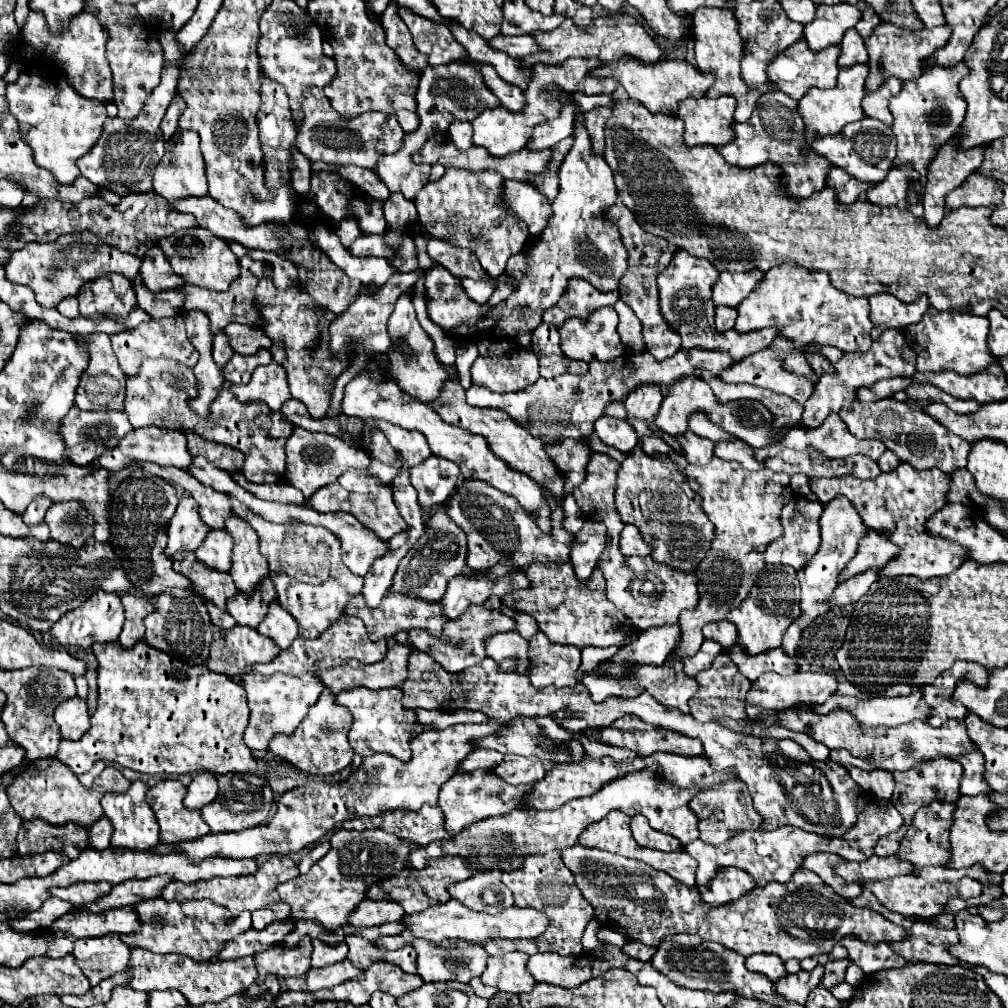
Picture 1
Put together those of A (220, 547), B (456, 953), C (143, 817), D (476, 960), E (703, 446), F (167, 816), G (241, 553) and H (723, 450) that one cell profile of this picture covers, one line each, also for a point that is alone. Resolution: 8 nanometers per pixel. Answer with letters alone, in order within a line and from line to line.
A
B D
C
E
F
G
H

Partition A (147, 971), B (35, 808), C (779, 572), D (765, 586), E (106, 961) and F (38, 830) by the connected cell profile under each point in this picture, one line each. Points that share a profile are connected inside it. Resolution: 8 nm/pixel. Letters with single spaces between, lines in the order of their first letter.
A
B
C D
E
F

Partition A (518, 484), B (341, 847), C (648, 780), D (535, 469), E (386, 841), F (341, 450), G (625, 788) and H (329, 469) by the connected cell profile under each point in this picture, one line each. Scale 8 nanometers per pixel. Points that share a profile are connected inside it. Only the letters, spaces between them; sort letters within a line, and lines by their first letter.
A
B E
C G
D
F H

